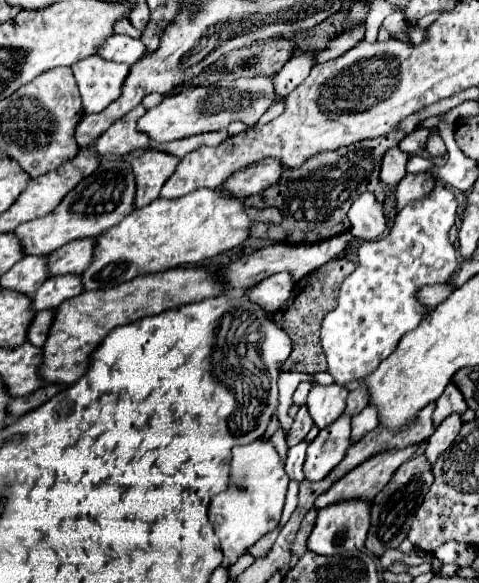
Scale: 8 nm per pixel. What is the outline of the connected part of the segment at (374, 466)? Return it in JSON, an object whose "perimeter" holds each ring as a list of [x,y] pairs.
{"perimeter":[[[420,443],[408,445],[402,449],[386,451],[384,455],[376,455],[372,459],[366,459],[360,467],[354,467],[348,475],[338,479],[326,493],[322,493],[316,499],[318,509],[342,501],[342,499],[374,499],[382,487],[390,481],[390,477],[396,473],[396,469],[408,461],[416,451]]]}

